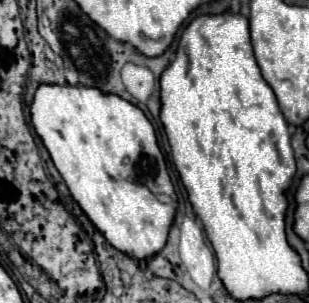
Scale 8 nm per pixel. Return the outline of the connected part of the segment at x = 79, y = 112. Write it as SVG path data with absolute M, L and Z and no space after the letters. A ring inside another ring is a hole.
M40 84L32 102L32 126L50 152L72 198L114 248L138 260L148 260L164 248L178 206L176 192L158 148L154 126L138 106L112 92L82 84Z

